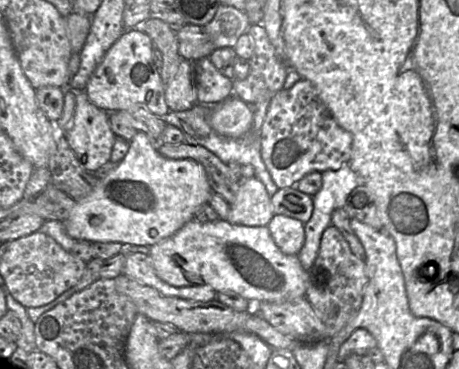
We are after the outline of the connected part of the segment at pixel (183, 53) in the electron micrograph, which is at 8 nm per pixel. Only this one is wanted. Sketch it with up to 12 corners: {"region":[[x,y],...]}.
{"region":[[202,27],[176,32],[182,59],[208,58],[214,45]]}

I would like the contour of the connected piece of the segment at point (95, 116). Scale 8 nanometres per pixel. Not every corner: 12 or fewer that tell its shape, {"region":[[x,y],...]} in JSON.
{"region":[[85,91],[64,133],[87,171],[110,162],[116,135],[109,113]]}

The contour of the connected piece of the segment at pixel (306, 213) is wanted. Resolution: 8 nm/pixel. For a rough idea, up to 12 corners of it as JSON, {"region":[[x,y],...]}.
{"region":[[295,187],[270,198],[273,213],[307,223],[313,198]]}

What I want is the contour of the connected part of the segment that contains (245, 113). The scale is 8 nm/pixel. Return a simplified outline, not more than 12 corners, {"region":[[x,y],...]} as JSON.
{"region":[[236,96],[216,104],[208,123],[218,134],[252,131],[252,107]]}

